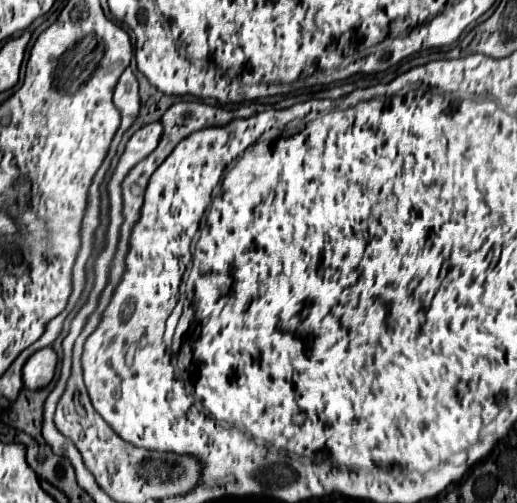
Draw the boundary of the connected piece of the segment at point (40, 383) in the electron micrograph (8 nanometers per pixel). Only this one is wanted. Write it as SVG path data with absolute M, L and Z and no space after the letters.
M52 348L38 350L24 366L24 386L28 390L42 390L46 388L54 378L56 368L56 352Z

